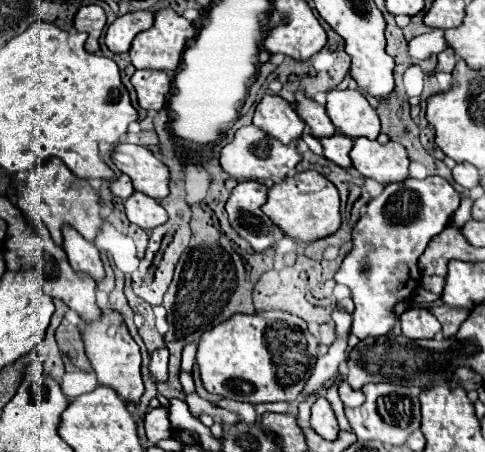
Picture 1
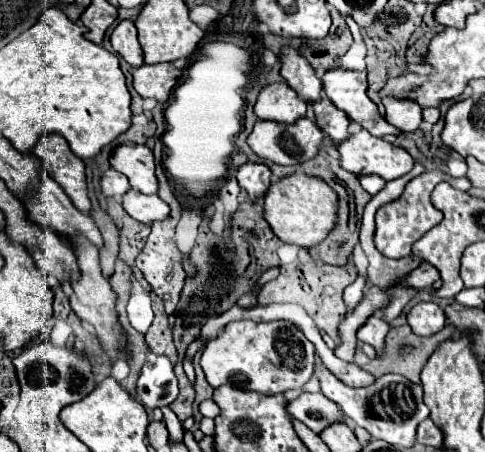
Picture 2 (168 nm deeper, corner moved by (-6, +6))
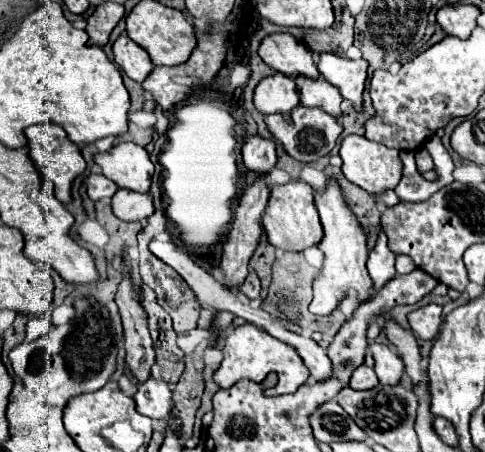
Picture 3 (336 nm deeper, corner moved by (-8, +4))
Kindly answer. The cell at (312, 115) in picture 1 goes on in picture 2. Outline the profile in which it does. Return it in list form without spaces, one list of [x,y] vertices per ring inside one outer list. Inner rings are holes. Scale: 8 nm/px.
[[[284,46],[280,58],[282,58],[280,76],[296,90],[296,94],[302,100],[310,104],[322,98],[322,80],[314,74],[314,68],[302,54],[298,54],[292,46]]]

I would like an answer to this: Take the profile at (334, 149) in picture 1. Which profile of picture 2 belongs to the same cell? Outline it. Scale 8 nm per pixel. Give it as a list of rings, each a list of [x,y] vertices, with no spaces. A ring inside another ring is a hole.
[[[322,96],[322,100],[314,102],[314,104],[312,104],[312,110],[314,110],[314,114],[316,114],[318,126],[320,126],[320,128],[324,130],[324,134],[326,134],[328,138],[332,138],[336,144],[344,142],[344,140],[350,136],[350,132],[348,132],[348,124],[350,124],[348,116],[346,116],[342,110],[338,110],[328,96]]]

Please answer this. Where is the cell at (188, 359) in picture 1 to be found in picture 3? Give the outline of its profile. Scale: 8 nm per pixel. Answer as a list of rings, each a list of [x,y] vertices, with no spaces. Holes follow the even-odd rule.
[[[362,364],[360,368],[356,368],[356,370],[352,372],[350,386],[352,386],[354,390],[370,390],[370,388],[378,386],[378,378],[376,378],[376,374],[374,374],[374,370],[372,370],[370,366]]]

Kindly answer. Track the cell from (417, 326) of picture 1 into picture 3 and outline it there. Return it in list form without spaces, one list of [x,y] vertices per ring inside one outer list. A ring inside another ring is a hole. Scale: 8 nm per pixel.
[[[438,304],[422,306],[422,308],[418,308],[418,310],[414,310],[414,312],[408,314],[408,322],[410,322],[412,332],[420,340],[432,340],[440,332],[442,306],[438,306]]]

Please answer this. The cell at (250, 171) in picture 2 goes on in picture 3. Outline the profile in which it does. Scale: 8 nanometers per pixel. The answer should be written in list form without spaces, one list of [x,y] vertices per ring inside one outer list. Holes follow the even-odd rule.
[[[244,136],[246,142],[242,146],[244,166],[256,174],[268,174],[276,166],[276,146],[270,140],[262,140],[258,136]]]

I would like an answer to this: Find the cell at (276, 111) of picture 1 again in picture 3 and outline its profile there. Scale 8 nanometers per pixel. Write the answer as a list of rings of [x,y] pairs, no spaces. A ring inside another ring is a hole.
[[[278,72],[264,78],[254,90],[254,106],[262,114],[280,114],[284,120],[290,120],[290,112],[298,104],[300,100],[294,80]]]

